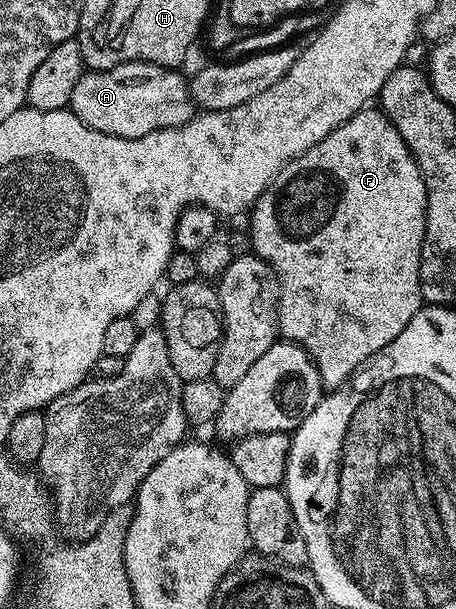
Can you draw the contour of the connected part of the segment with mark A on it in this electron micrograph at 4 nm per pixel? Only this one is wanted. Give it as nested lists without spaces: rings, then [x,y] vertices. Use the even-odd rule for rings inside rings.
[[[120,63],[109,71],[86,70],[75,81],[75,89],[71,92],[68,110],[83,121],[91,129],[99,129],[99,133],[111,133],[115,137],[143,137],[147,133],[155,133],[159,129],[182,127],[195,114],[195,104],[186,76],[172,67],[160,67],[154,63]]]

